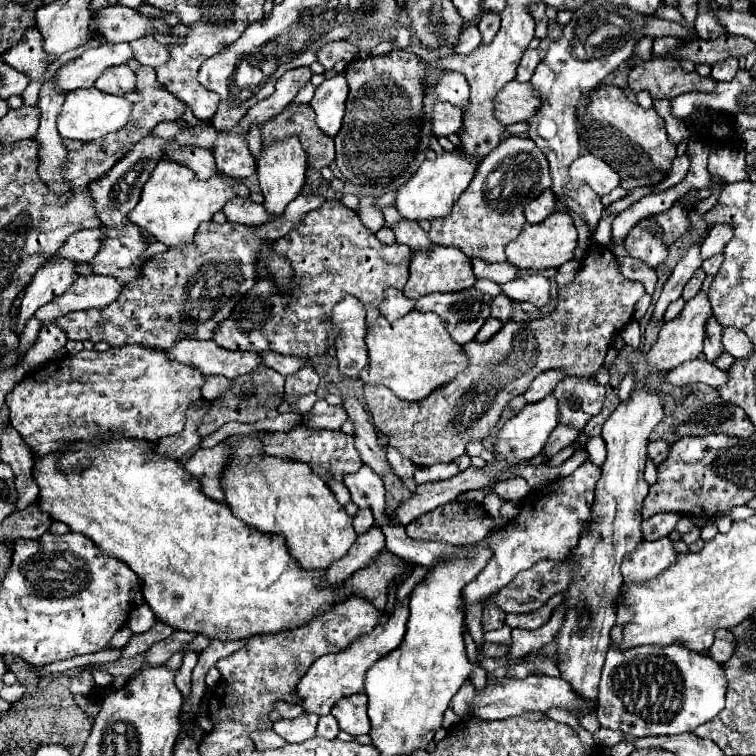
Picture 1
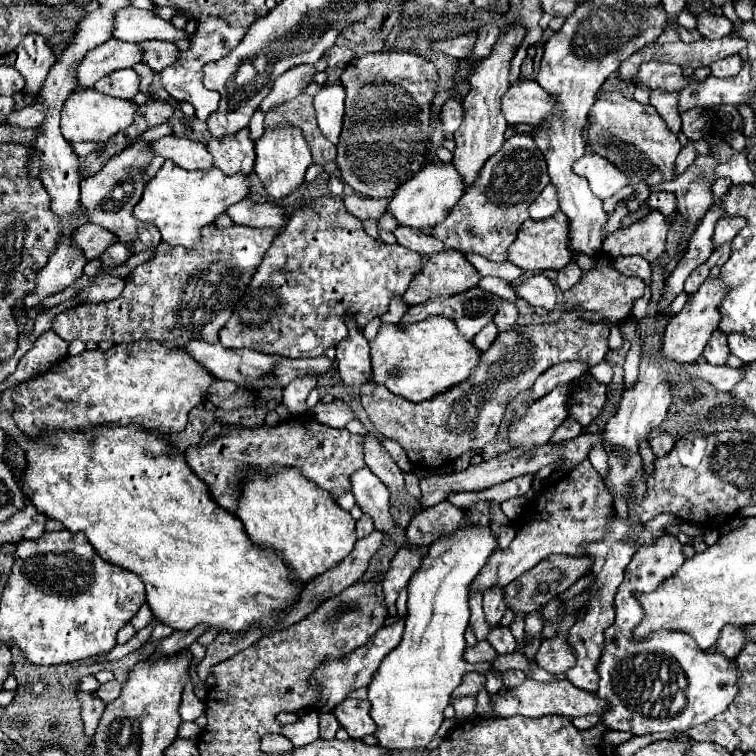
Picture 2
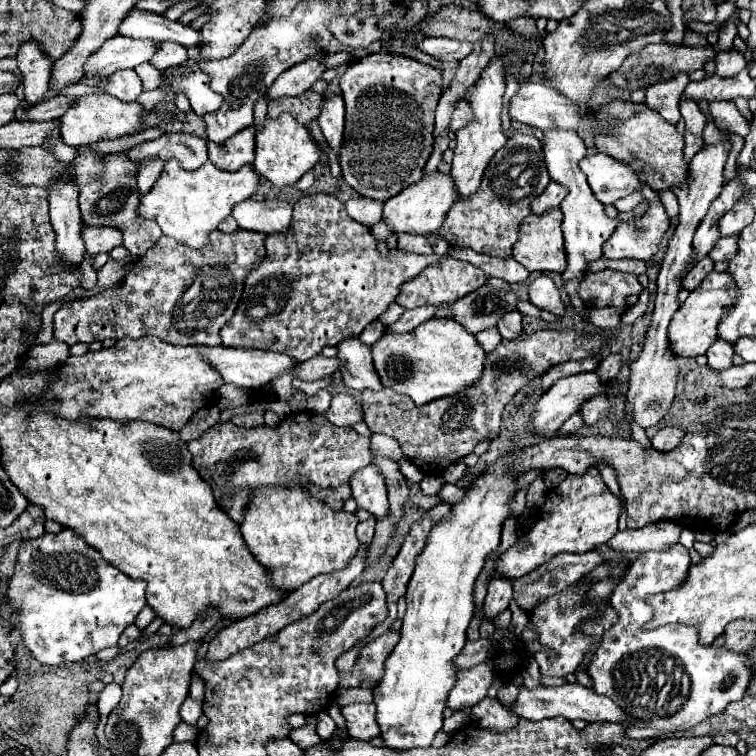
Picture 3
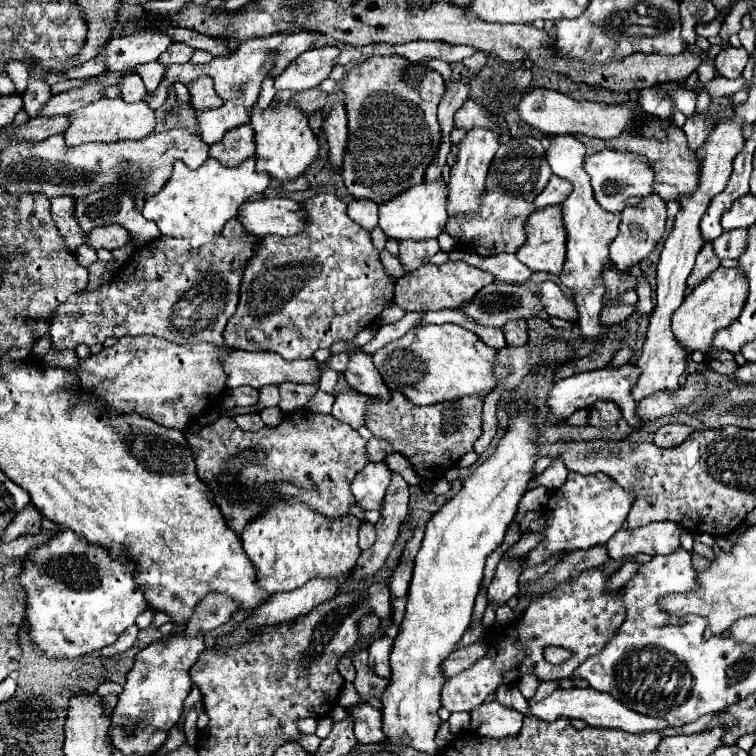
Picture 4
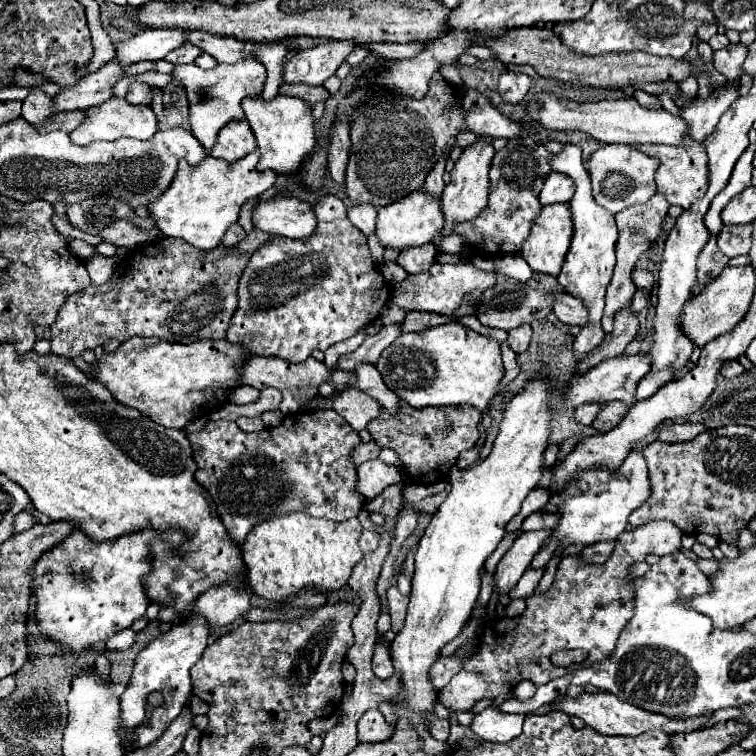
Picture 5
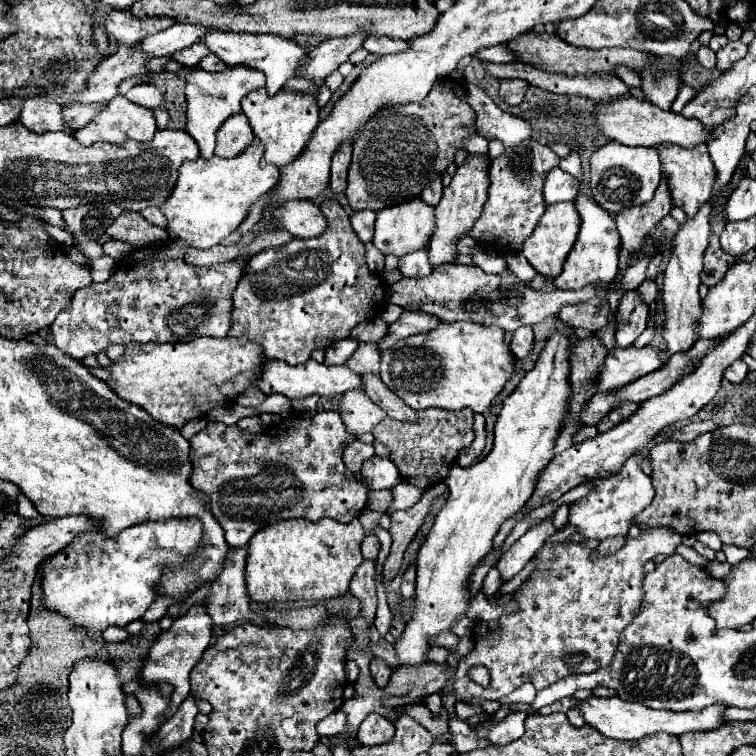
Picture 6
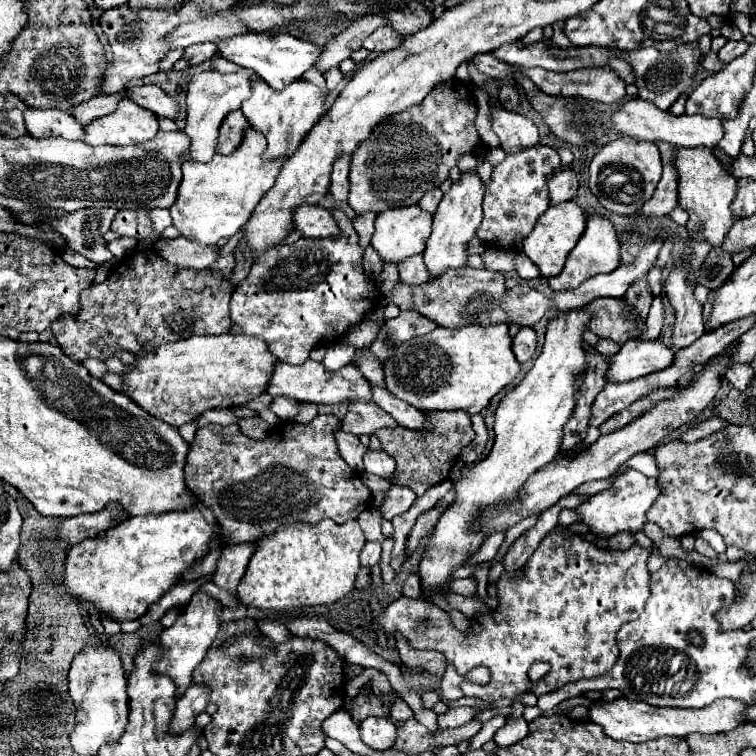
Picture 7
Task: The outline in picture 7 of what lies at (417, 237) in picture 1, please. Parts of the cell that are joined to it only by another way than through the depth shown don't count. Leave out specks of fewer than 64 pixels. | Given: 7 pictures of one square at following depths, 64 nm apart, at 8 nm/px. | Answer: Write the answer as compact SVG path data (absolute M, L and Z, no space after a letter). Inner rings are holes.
M416 254L412 258L406 258L404 262L398 264L398 270L400 270L400 280L406 282L406 284L412 284L412 286L424 284L430 278L422 254Z

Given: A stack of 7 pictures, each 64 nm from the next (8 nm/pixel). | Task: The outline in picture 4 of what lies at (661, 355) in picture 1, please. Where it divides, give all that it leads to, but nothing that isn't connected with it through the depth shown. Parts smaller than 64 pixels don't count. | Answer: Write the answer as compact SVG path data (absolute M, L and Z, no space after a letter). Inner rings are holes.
M718 268L714 270L708 280L698 284L680 304L678 312L672 316L672 332L676 340L692 354L696 350L708 352L714 334L728 326L744 306L744 300L748 296L748 288L744 284L744 278L740 276L738 268Z

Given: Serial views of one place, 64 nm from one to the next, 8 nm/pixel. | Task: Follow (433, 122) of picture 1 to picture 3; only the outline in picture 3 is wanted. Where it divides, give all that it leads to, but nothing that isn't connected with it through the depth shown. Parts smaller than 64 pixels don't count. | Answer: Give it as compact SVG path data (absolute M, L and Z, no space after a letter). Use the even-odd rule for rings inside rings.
M466 100L456 102L454 112L452 112L452 122L450 122L450 132L460 130L464 124L468 124L468 120L472 120L472 110L468 108Z

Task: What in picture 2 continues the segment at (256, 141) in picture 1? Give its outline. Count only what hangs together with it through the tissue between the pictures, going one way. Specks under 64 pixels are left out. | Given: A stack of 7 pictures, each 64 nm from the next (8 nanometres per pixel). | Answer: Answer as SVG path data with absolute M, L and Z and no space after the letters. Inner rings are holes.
M256 110L248 128L250 128L250 140L256 144L256 140L260 140L260 136L264 134L264 114Z

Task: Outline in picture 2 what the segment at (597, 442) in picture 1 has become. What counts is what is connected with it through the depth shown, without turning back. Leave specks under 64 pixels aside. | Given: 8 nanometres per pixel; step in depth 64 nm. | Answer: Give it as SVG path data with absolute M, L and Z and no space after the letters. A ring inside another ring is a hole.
M598 442L598 444L594 444L592 446L592 450L590 450L590 454L588 454L588 460L592 462L592 466L600 472L600 474L604 474L606 472L606 464L608 464L608 456L606 456L606 452L604 452L604 446Z

